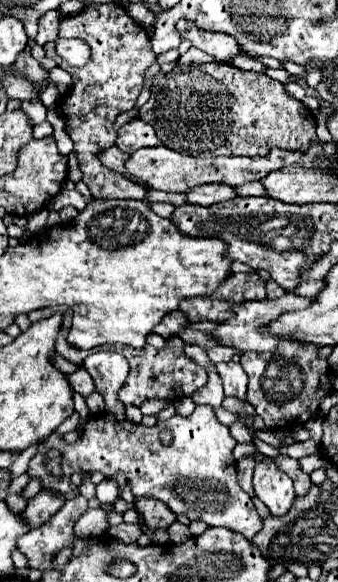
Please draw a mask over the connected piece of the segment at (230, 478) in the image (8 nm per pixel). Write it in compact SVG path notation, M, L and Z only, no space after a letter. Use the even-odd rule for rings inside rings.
M95 352L87 356L83 368L91 374L107 408L85 424L83 438L75 444L65 444L61 436L51 434L43 446L39 446L37 456L29 462L27 474L31 478L41 478L43 488L47 490L55 490L65 498L75 498L79 496L79 488L71 482L73 472L99 470L105 476L125 472L135 498L157 498L175 514L185 514L189 520L201 520L207 526L225 526L247 538L253 538L263 528L263 518L251 504L251 496L237 484L235 460L231 456L237 440L231 436L229 426L217 420L211 406L195 406L193 414L187 418L175 414L165 422L157 422L153 428L145 428L143 424L133 424L125 418L125 406L117 397L129 372L124 356L117 352ZM161 430L171 430L171 444L165 446L161 442ZM49 450L61 452L61 476L53 476L45 466Z

